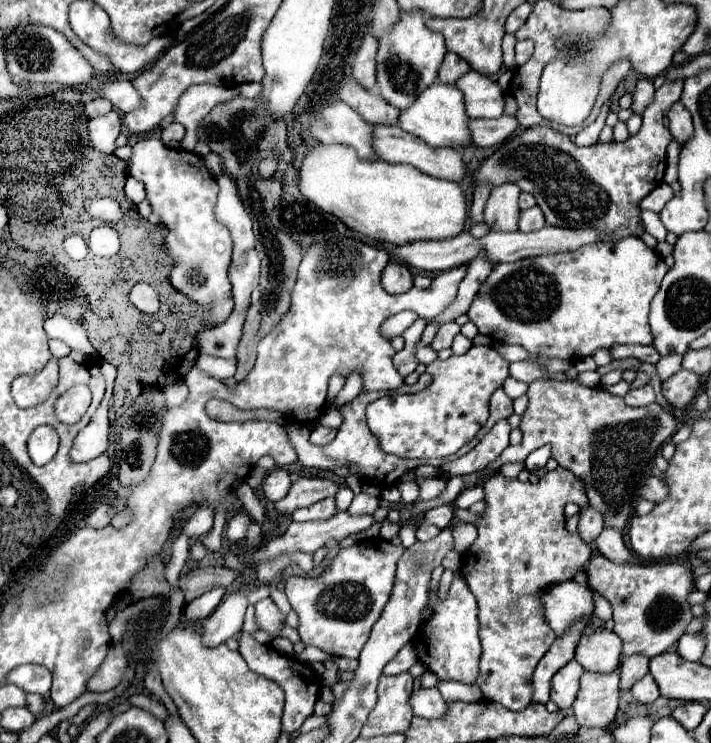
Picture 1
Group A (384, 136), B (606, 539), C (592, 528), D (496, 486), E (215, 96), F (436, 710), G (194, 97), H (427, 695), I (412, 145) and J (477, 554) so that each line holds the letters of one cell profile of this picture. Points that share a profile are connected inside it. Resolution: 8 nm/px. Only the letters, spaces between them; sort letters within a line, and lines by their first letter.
A I
B
C
D J
E G
F H

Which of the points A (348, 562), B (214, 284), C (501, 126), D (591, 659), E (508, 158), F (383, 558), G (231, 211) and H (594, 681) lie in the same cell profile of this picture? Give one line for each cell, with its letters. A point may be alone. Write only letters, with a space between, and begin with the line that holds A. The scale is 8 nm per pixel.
A F
B
C
D
E
G
H

